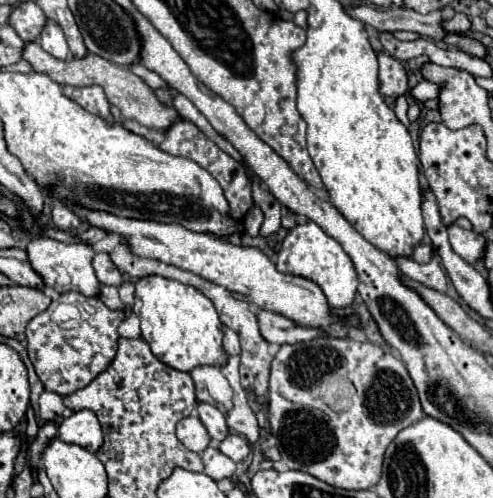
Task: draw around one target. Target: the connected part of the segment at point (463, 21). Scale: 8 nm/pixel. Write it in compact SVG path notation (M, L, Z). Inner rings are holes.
M456 14L454 18L444 20L442 24L444 24L444 28L448 32L468 32L470 30L470 22L468 22L468 18L464 14Z

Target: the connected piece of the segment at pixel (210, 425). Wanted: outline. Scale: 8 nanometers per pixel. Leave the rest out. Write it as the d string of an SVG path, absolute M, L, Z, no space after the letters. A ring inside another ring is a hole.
M198 404L198 418L202 420L202 424L206 426L208 434L222 442L230 432L228 432L228 424L226 424L226 416L212 404Z

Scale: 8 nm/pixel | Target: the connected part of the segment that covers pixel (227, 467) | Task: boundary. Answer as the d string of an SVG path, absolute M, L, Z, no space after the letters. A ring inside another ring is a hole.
M208 446L200 456L204 462L204 472L216 482L222 478L230 478L236 470L236 464L228 456L224 456L216 446Z

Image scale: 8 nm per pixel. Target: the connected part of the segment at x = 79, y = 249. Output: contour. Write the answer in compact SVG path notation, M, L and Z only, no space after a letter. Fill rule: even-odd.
M38 238L38 240L32 240L26 248L28 256L30 256L30 262L32 262L32 268L44 278L44 284L58 290L58 292L80 292L84 296L98 296L100 294L100 282L94 274L94 268L92 268L92 258L94 258L94 250L90 244L82 244L82 242L76 242L76 244L64 244L64 242L58 242L58 240L52 240L52 238ZM56 268L62 268L66 274L68 274L68 284L58 284L58 272Z

